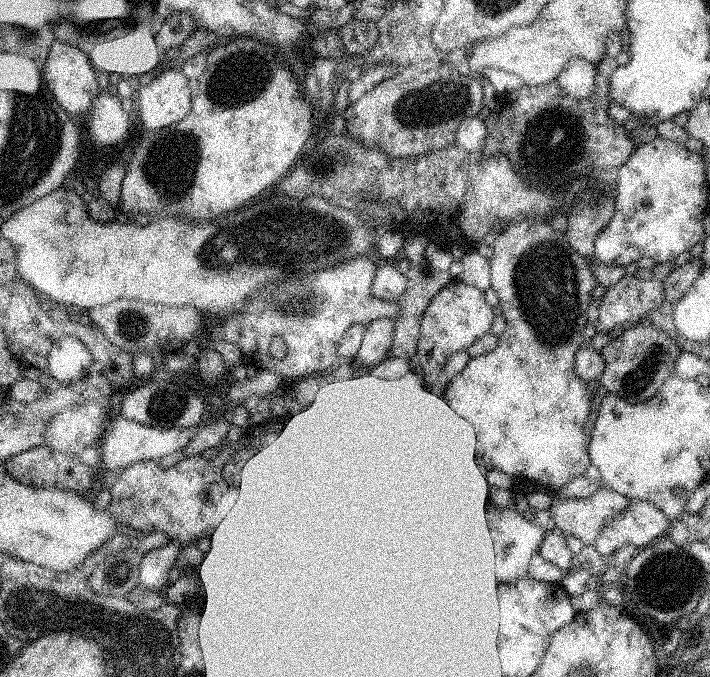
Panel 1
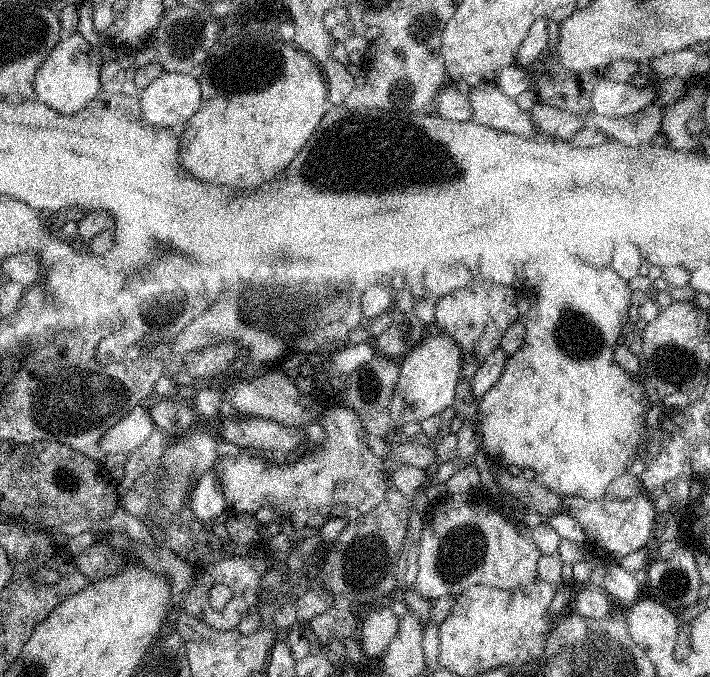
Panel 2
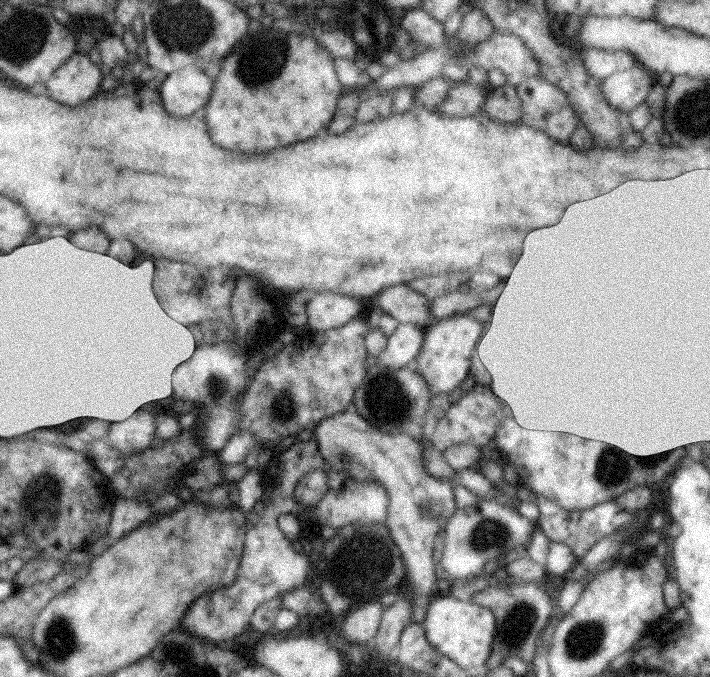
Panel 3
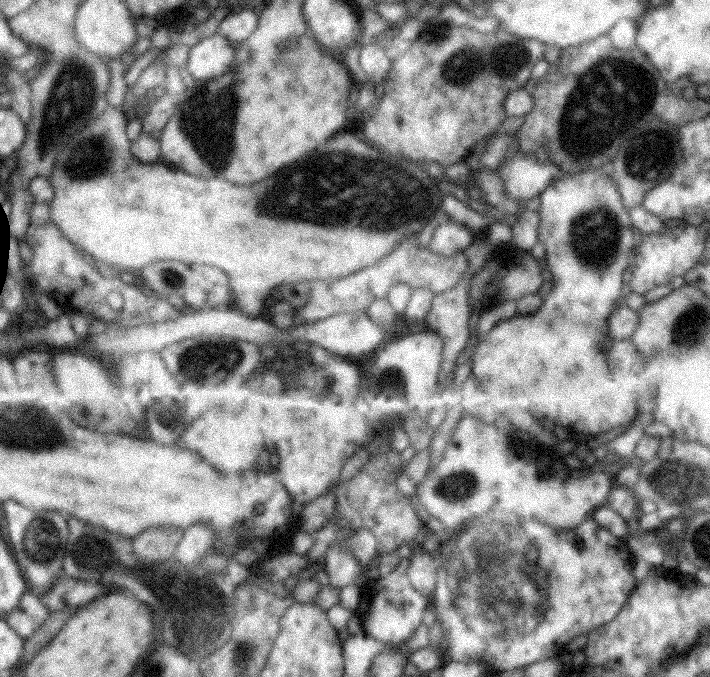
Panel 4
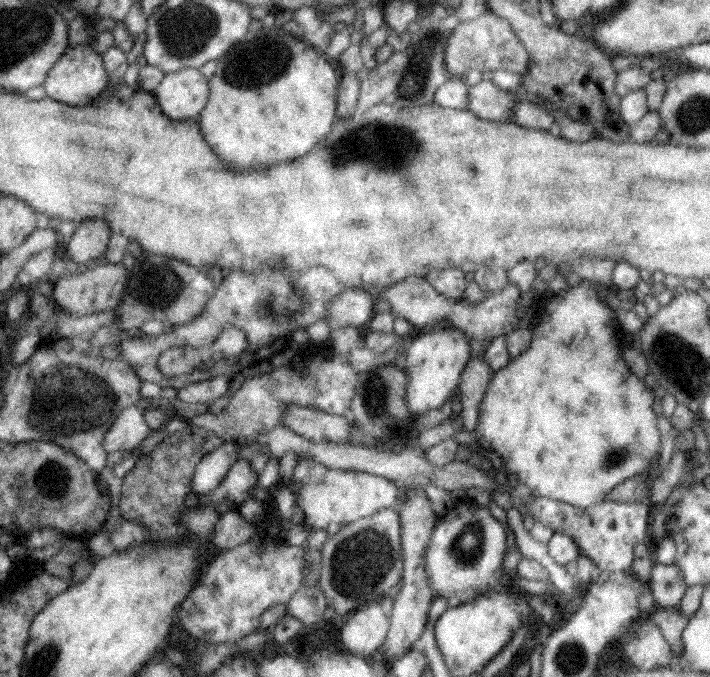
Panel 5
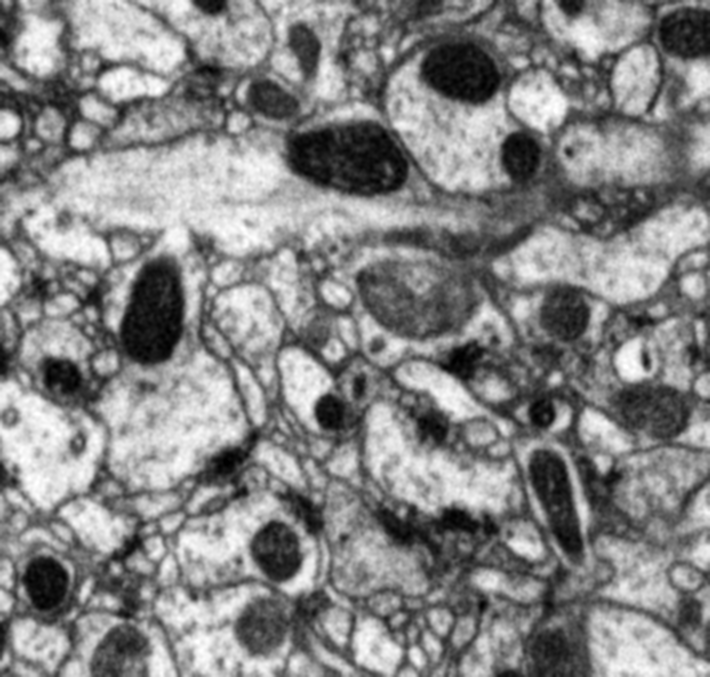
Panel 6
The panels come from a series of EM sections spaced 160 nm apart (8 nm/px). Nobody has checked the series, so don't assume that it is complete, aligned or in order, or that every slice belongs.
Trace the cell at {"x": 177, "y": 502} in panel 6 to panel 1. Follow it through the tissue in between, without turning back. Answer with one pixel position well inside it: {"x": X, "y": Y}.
{"x": 584, "y": 517}

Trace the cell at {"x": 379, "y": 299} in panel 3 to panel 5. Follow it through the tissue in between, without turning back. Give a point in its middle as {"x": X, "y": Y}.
{"x": 414, "y": 298}

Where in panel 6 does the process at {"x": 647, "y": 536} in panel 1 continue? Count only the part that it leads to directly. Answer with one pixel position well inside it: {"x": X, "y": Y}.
{"x": 101, "y": 530}

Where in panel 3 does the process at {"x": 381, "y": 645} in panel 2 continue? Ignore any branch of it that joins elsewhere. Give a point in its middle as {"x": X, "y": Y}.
{"x": 361, "y": 625}

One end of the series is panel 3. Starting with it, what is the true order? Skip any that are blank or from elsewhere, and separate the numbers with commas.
3, 5, 2, 6, 1, 4

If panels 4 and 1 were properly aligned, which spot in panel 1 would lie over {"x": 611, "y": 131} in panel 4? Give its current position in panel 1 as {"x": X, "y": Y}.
{"x": 562, "y": 174}

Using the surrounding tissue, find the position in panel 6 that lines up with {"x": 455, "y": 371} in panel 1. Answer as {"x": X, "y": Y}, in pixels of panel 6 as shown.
{"x": 254, "y": 371}

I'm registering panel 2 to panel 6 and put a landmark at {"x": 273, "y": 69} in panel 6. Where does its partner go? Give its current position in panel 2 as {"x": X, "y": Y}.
{"x": 427, "y": 71}

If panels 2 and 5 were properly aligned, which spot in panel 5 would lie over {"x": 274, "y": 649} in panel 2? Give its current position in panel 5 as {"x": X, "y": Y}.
{"x": 265, "y": 651}

